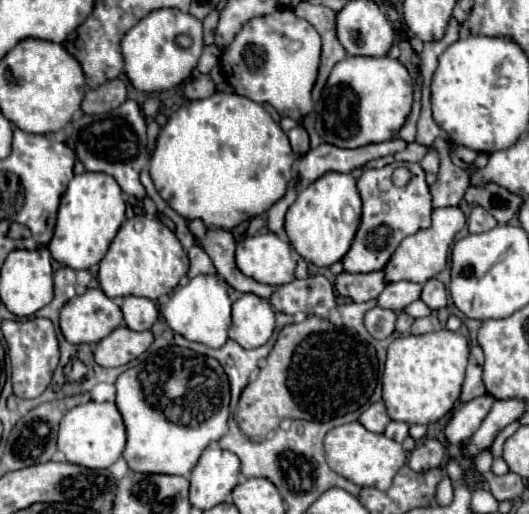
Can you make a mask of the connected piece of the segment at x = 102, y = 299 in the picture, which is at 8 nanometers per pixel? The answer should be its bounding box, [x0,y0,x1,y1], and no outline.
[60,288,122,344]

